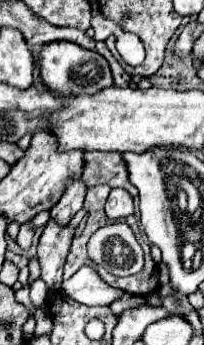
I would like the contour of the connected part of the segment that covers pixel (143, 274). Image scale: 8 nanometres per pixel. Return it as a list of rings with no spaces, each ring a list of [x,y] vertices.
[[[143,246],[145,250],[145,266],[139,274],[133,274],[129,278],[115,278],[111,286],[115,288],[121,288],[129,294],[139,294],[139,296],[145,296],[145,294],[151,294],[159,288],[159,276],[157,276],[157,266],[155,262],[151,260],[151,254],[149,254],[149,246]]]

